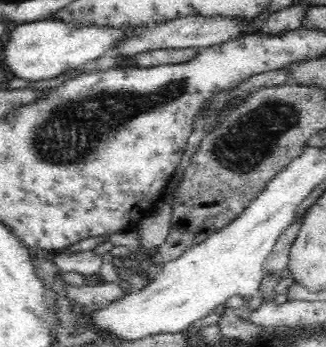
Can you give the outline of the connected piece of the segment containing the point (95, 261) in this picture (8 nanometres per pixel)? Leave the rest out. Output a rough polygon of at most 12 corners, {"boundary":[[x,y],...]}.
{"boundary":[[93,249],[53,252],[57,270],[85,276],[100,272],[102,256]]}

